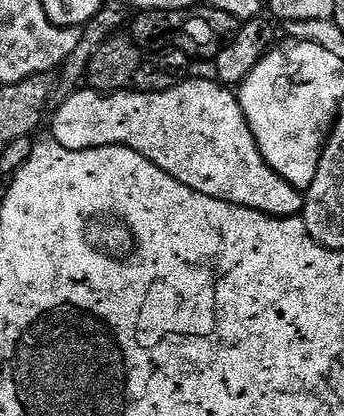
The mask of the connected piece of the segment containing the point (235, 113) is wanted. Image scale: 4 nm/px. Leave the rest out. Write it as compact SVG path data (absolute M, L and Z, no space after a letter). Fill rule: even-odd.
M193 78L190 82L182 80L169 90L138 92L135 100L129 100L129 90L123 90L123 102L135 102L133 106L143 106L143 110L131 114L111 114L101 118L105 120L101 124L83 124L83 114L79 112L79 95L75 93L56 107L58 110L53 118L52 137L68 150L90 150L97 148L98 143L111 140L119 140L119 144L121 140L133 140L134 149L141 146L139 153L147 150L150 160L157 166L166 171L181 168L189 176L195 174L195 178L201 178L205 188L213 190L215 194L227 194L239 202L245 200L279 218L300 215L305 208L304 193L292 186L286 178L279 177L265 161L258 138L245 118L240 97L230 87L209 78ZM141 126L159 126L161 134L155 138L153 132L147 132L151 136L141 136L137 134Z

